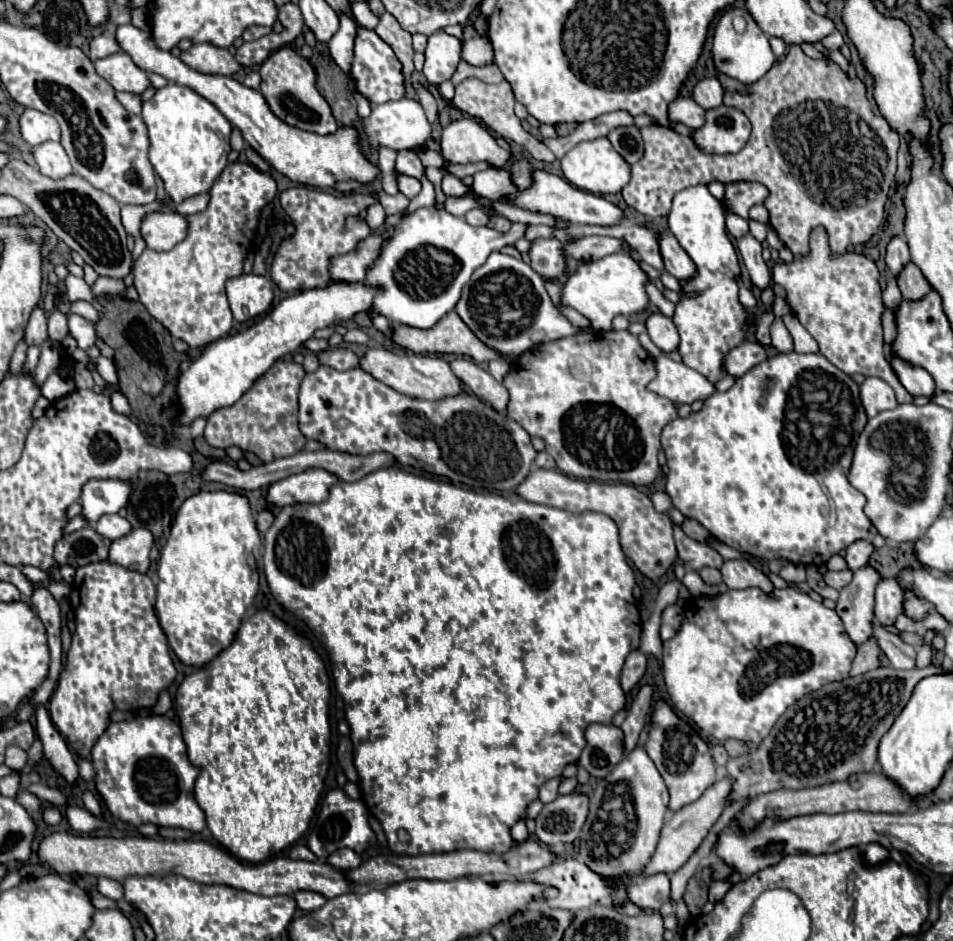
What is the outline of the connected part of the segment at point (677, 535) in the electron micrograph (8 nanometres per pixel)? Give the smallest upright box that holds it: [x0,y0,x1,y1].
[674,526,724,570]

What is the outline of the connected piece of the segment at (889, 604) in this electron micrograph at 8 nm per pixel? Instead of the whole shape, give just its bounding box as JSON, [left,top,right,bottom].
[876,578,902,624]

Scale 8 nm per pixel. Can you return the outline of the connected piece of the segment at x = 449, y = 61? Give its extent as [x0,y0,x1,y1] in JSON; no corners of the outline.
[424,30,462,84]

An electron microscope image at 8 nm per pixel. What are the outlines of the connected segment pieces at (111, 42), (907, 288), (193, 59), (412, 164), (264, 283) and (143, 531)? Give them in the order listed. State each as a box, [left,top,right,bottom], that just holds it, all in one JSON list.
[[90,30,120,60],[898,262,930,300],[180,42,240,74],[396,150,424,180],[226,274,274,322],[108,528,154,572]]

